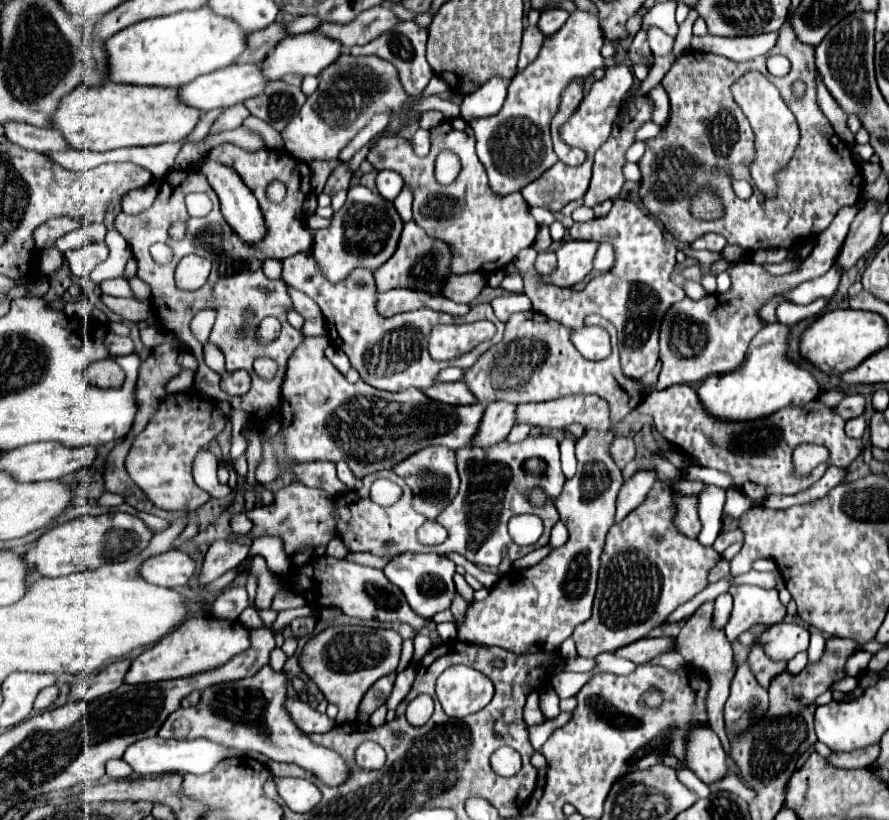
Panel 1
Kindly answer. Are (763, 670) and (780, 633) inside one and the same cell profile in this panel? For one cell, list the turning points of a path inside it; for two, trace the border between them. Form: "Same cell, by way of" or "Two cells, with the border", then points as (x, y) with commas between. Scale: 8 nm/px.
Two cells, with the border (757, 642), (759, 643), (759, 645), (762, 645), (764, 647), (766, 654), (769, 654), (770, 658), (773, 658), (775, 661), (788, 661)

